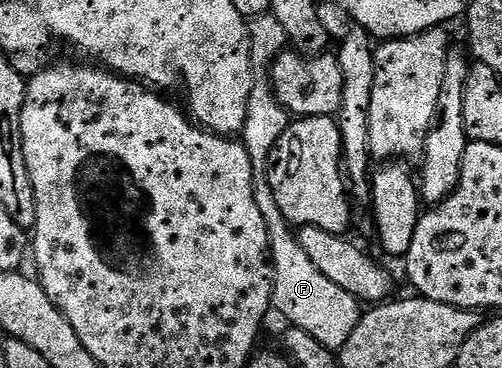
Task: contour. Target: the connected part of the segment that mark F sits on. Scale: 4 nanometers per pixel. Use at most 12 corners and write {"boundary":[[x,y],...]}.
{"boundary":[[258,79],[240,134],[274,266],[273,308],[341,351],[364,309],[300,247],[268,183],[291,114]]}

